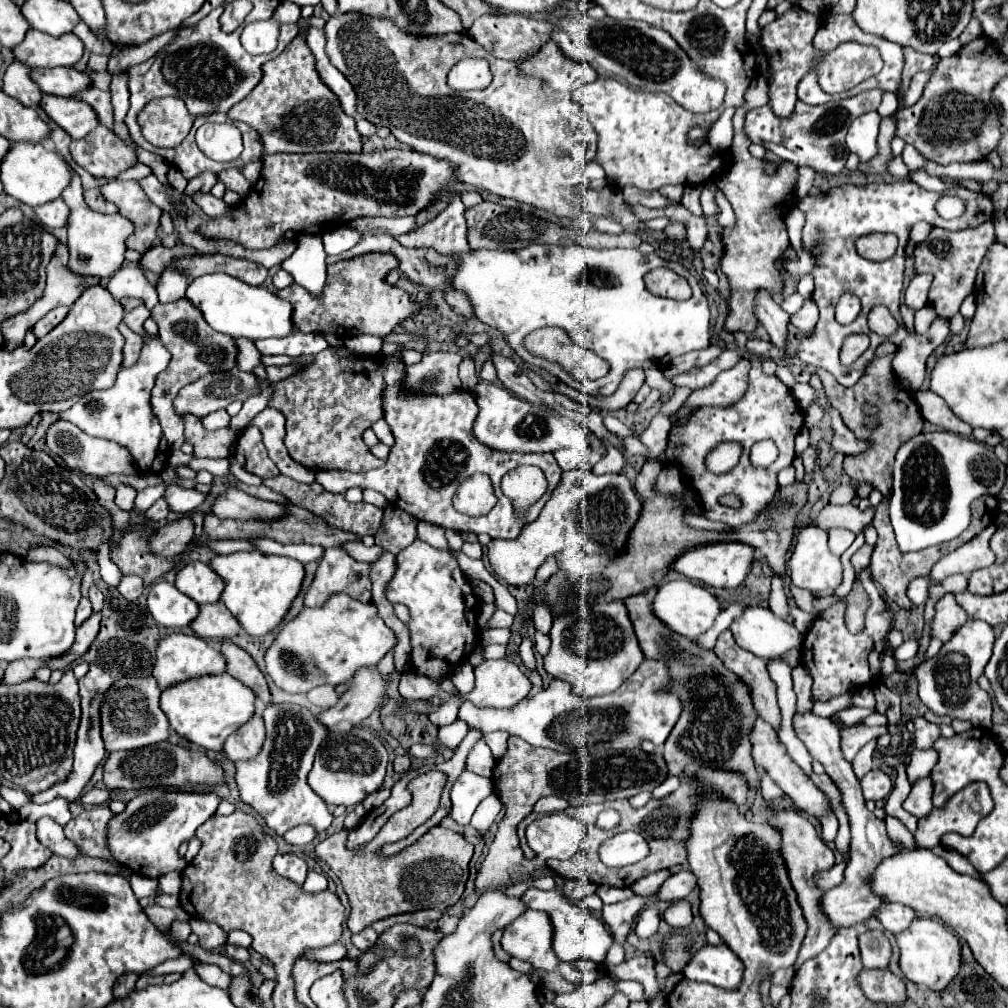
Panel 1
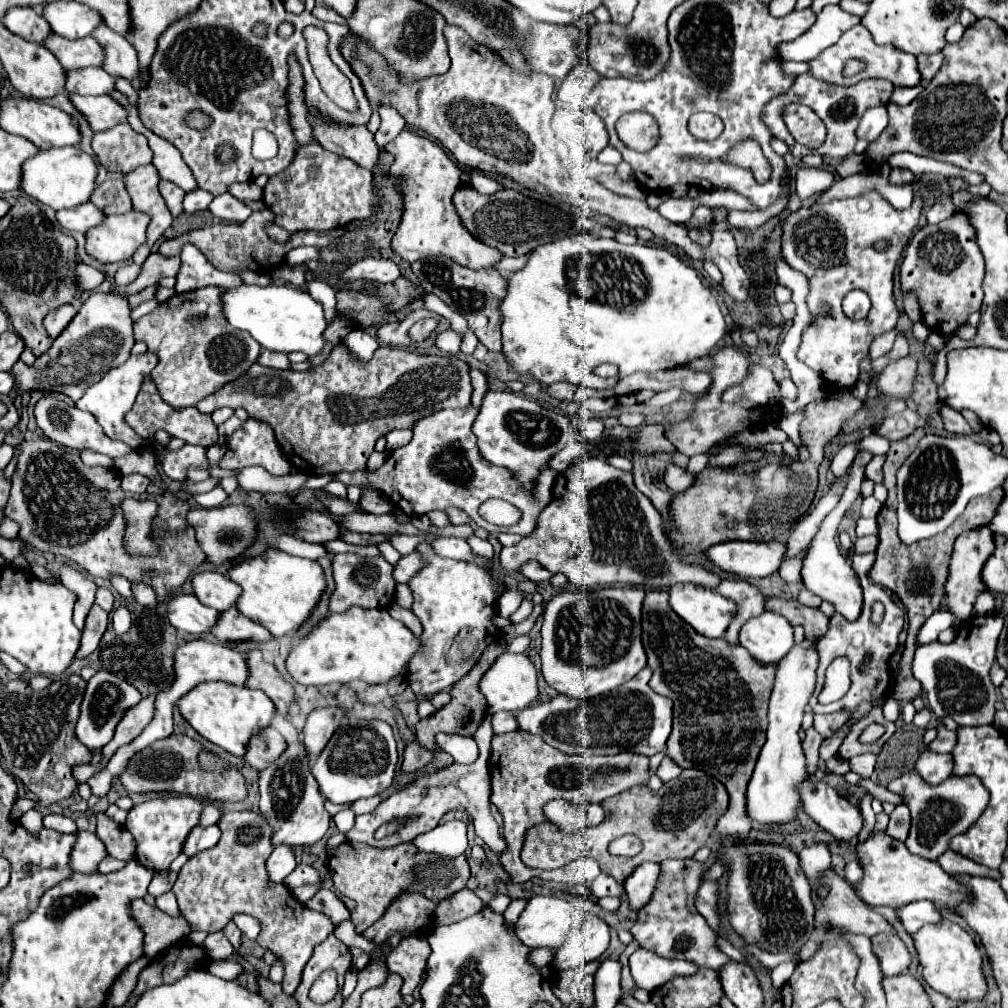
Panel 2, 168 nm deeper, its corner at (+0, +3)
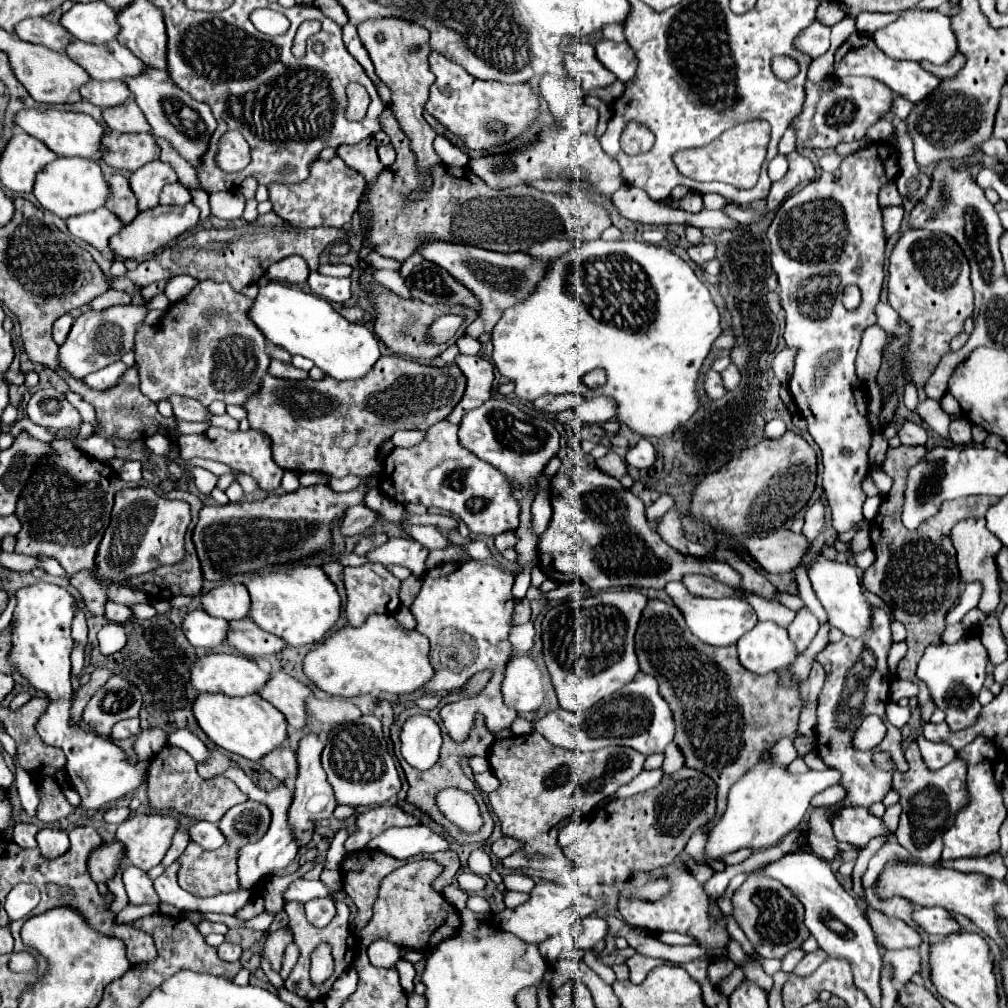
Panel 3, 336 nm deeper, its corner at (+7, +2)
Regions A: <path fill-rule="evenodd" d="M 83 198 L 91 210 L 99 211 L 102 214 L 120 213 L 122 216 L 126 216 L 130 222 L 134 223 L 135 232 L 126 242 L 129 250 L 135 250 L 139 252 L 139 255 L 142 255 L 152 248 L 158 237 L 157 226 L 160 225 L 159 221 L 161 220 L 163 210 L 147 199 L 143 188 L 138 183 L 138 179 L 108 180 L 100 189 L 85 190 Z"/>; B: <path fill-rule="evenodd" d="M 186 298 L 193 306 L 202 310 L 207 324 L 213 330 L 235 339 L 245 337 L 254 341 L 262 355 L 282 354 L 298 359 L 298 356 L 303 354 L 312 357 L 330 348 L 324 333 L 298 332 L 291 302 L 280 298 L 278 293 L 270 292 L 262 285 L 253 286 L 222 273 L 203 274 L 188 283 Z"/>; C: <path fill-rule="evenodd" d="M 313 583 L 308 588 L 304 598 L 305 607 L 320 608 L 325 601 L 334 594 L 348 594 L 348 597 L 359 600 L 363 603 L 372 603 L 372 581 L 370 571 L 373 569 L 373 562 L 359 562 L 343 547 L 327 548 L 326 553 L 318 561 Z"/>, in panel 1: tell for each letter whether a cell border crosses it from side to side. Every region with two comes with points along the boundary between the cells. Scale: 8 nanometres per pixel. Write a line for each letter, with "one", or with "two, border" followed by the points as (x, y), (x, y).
A: two, border (100, 189), (102, 195), (117, 206), (118, 212)
B: two, border (297, 332), (290, 336), (272, 336), (254, 341)
C: one

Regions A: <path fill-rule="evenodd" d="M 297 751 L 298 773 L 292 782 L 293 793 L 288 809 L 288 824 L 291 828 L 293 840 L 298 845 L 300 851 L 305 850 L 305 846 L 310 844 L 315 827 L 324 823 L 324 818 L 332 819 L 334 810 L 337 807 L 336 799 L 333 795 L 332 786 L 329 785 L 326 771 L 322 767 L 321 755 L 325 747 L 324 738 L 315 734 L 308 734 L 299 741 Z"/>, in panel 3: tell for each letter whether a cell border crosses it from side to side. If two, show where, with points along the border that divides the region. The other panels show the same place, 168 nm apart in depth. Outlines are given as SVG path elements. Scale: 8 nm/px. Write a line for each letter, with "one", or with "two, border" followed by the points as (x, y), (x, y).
A: one

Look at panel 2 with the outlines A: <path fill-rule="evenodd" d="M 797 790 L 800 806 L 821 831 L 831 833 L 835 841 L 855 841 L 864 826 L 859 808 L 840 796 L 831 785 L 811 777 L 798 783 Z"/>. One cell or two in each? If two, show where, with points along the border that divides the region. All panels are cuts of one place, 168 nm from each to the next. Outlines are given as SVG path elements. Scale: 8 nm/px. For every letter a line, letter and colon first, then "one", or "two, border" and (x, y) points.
A: one

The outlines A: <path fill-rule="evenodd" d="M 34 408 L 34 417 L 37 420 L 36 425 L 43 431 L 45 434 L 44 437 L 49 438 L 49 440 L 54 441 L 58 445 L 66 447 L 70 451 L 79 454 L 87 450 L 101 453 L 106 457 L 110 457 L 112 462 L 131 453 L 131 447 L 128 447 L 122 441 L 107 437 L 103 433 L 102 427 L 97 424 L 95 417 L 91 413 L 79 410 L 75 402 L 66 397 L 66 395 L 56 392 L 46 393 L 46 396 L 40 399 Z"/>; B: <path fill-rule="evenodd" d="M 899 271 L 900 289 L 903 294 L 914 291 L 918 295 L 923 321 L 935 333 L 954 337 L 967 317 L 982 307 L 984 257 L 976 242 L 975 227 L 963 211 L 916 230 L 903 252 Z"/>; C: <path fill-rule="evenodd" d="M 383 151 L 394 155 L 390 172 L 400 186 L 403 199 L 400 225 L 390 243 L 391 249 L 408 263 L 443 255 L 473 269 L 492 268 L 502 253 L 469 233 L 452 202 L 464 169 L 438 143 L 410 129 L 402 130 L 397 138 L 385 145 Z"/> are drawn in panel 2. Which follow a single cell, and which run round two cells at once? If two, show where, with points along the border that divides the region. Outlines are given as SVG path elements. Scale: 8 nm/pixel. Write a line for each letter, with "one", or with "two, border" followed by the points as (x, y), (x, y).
A: one
B: one
C: one

